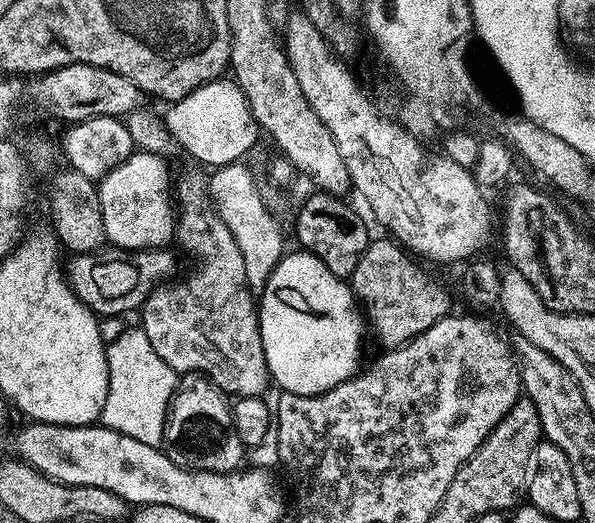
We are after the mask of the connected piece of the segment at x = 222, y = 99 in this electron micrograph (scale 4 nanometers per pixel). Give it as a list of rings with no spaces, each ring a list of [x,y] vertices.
[[[219,79],[200,86],[194,93],[171,104],[164,113],[167,129],[175,144],[210,169],[239,162],[262,135],[245,94],[235,80],[226,80]]]

